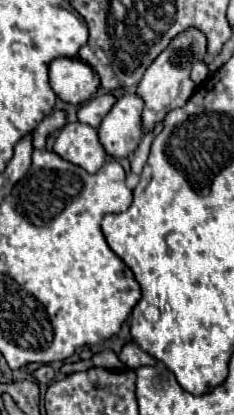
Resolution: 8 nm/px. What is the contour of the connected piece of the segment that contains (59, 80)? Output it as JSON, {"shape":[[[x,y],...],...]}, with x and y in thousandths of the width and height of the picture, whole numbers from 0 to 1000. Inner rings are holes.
{"shape":[[[248,137],[214,152],[214,210],[282,248],[359,248],[427,210],[419,176],[333,137]]]}

